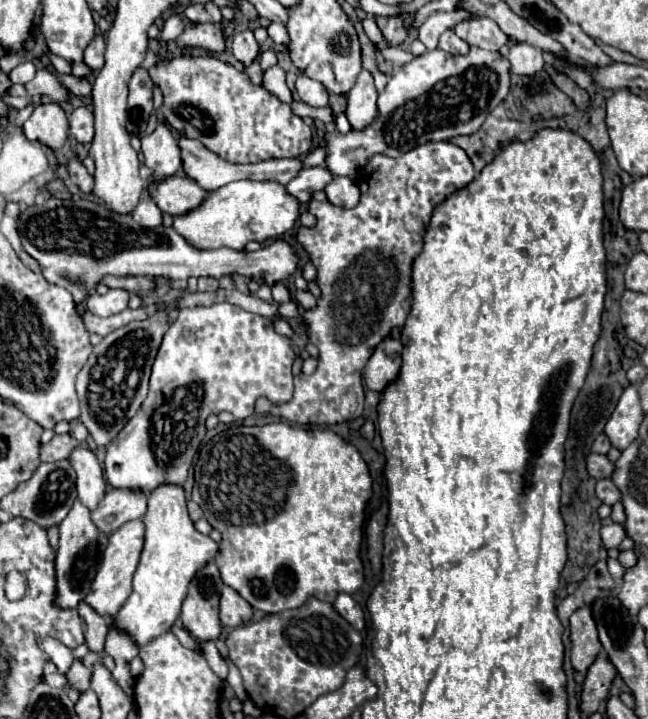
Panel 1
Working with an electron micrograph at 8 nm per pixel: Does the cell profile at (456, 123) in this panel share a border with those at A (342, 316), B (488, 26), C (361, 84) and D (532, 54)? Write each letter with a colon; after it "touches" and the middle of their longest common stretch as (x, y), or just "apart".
A: touches (398, 156)
B: touches (484, 48)
C: touches (374, 117)
D: touches (510, 65)

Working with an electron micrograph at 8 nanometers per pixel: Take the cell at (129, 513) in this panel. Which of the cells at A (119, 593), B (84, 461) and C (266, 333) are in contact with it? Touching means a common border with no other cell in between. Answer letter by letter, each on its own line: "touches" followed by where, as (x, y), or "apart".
A: touches (124, 523)
B: touches (101, 500)
C: touches (129, 488)

